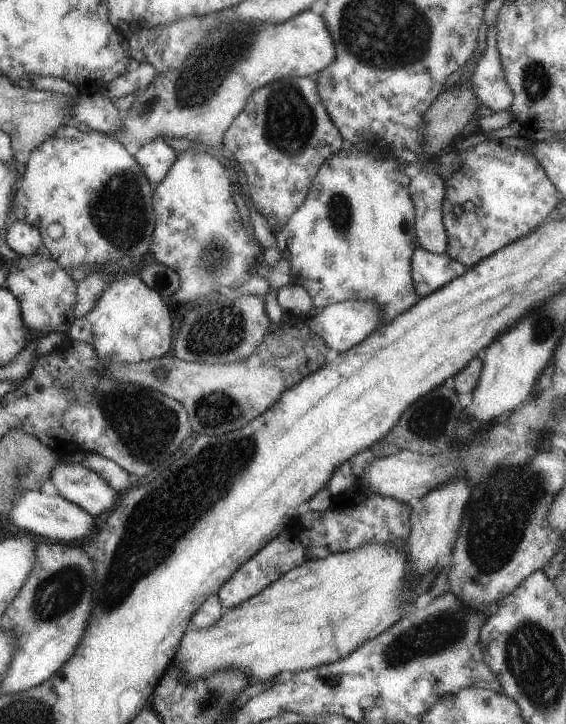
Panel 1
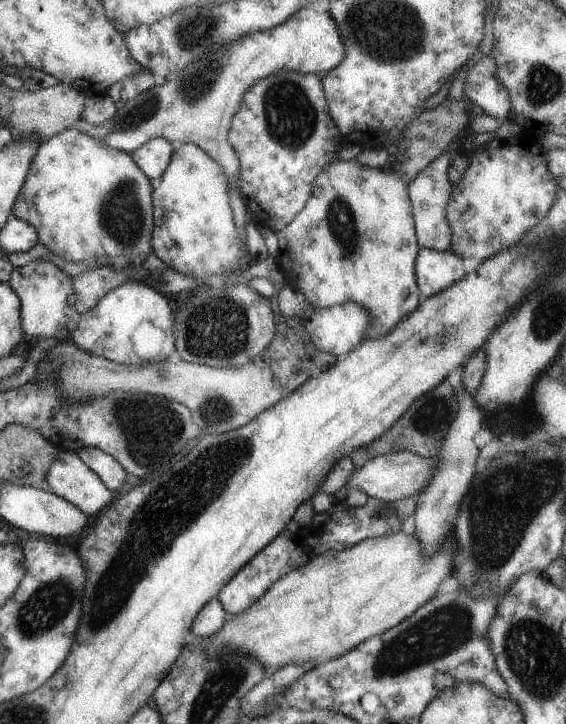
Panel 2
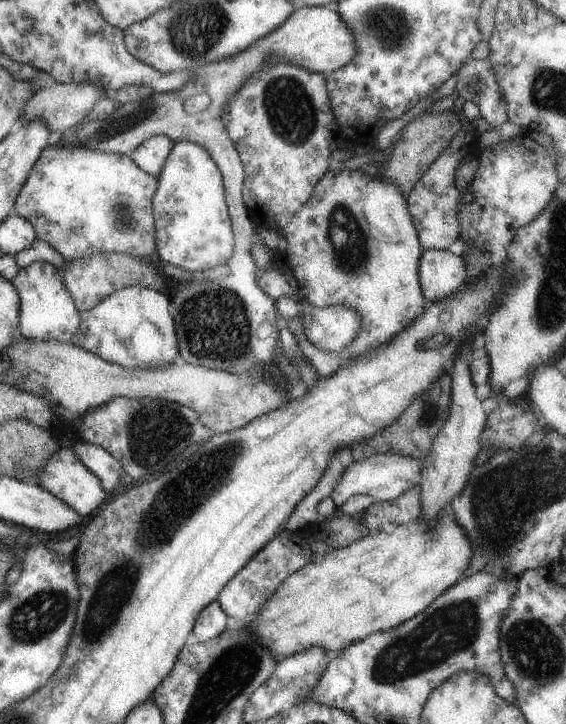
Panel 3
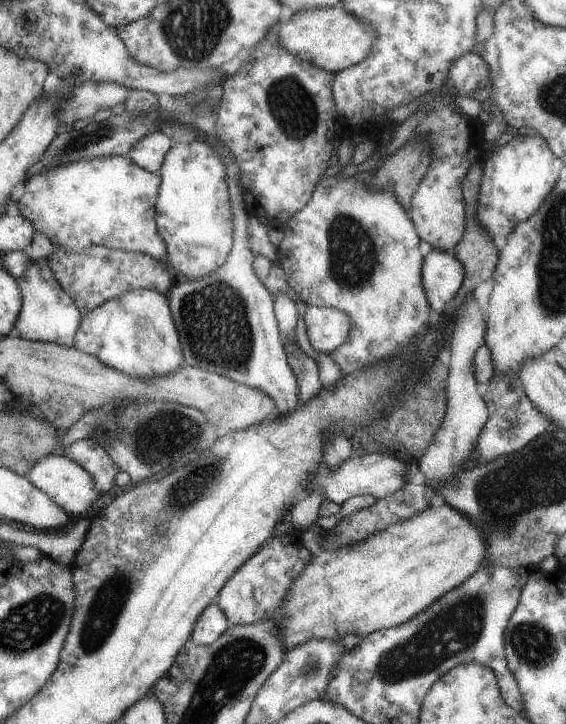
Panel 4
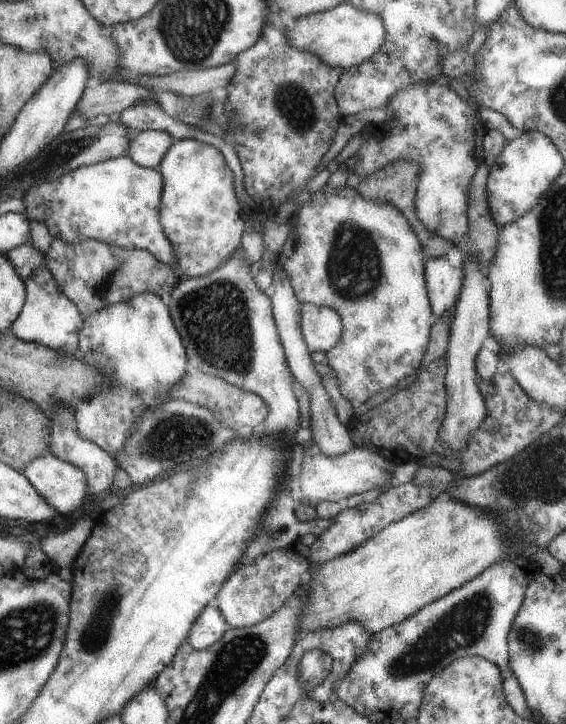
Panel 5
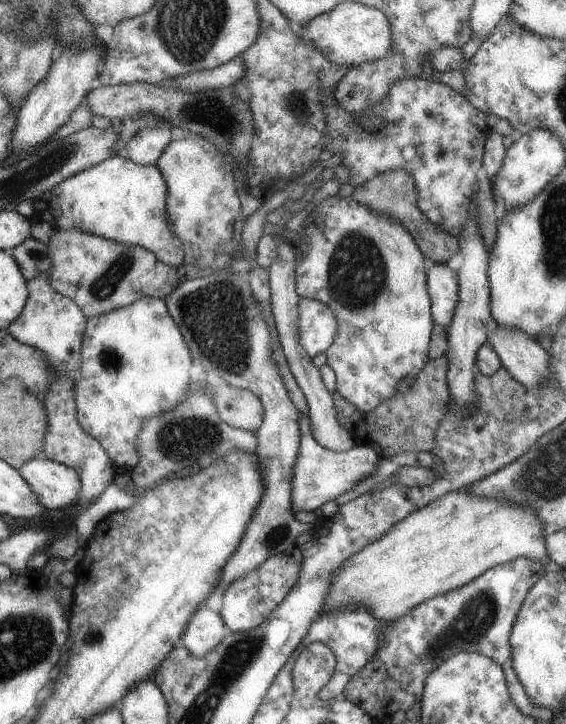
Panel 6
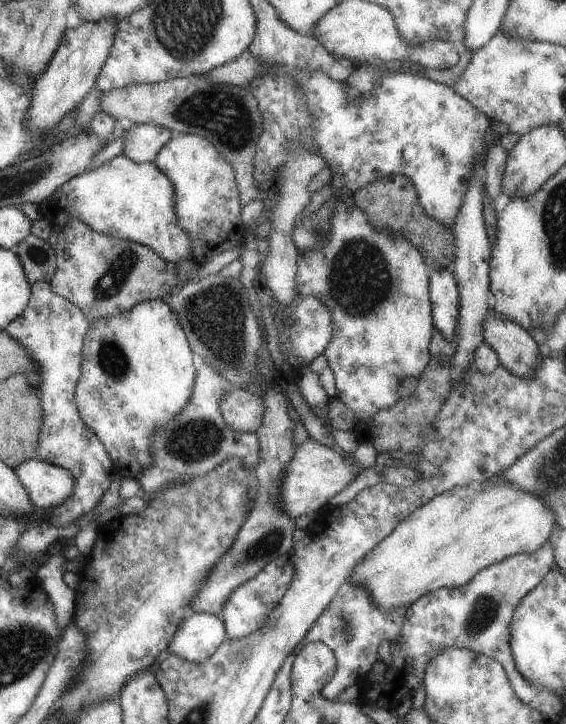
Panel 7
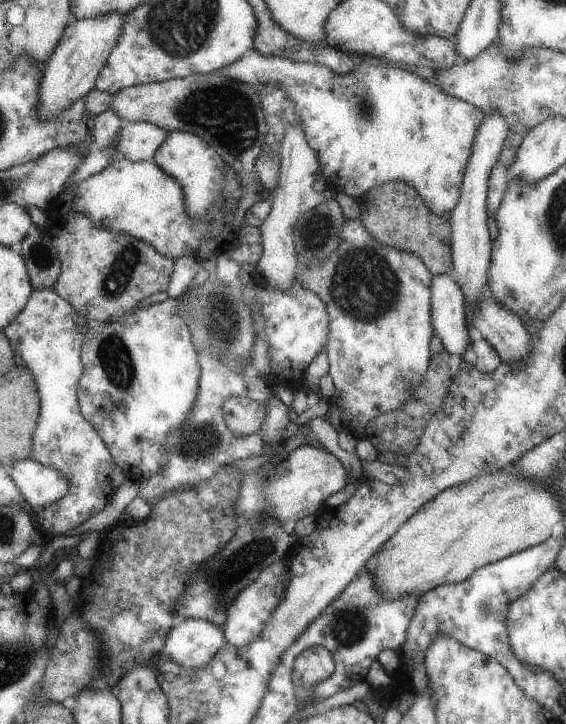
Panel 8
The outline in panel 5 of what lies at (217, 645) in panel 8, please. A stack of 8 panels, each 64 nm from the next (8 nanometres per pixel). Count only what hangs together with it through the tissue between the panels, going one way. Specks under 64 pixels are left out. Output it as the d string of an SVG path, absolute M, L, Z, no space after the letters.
M207 606L196 618L196 622L186 638L186 643L196 650L204 650L214 642L218 642L228 629L228 623L224 620L220 610Z

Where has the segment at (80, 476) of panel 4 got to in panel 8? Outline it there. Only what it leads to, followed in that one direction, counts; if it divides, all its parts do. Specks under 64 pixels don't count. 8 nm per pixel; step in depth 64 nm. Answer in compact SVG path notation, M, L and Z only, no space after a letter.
M32 459L19 460L14 462L12 466L4 466L4 470L10 474L13 482L16 482L16 488L20 490L28 508L34 511L46 508L46 506L59 501L68 492L70 486L68 478L64 478L64 474L60 474L58 470L52 470L52 468Z

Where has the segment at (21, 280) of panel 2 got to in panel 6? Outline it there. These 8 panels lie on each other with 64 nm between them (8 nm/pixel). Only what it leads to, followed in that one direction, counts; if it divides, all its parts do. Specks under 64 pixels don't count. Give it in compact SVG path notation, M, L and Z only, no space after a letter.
M42 272L36 278L28 280L26 284L29 292L26 304L20 316L8 326L7 330L18 342L40 350L48 366L52 366L52 386L48 386L43 402L48 426L40 457L54 460L79 472L80 498L76 503L78 507L88 506L112 484L116 466L100 446L100 442L80 428L76 416L74 387L80 379L80 348L87 318L71 298L57 293L52 288L49 273Z

